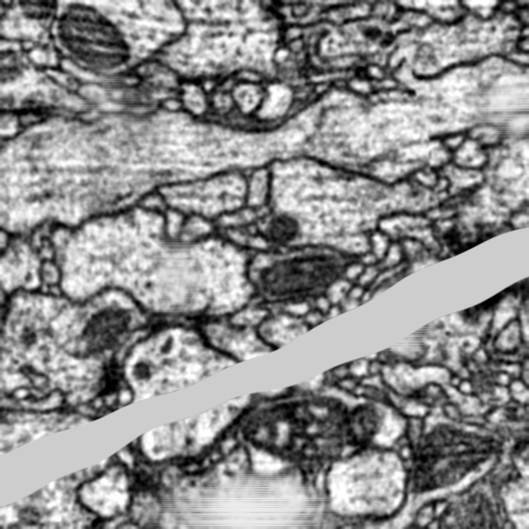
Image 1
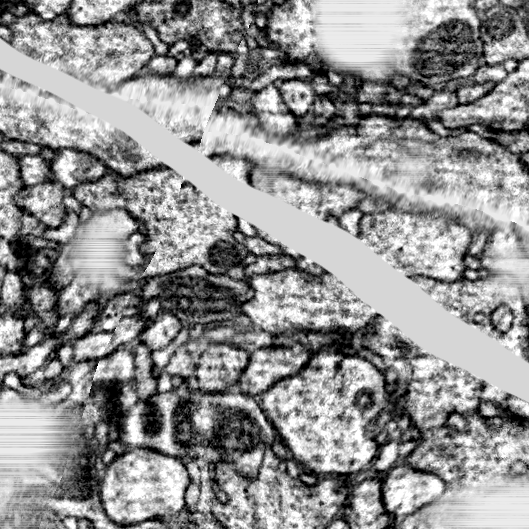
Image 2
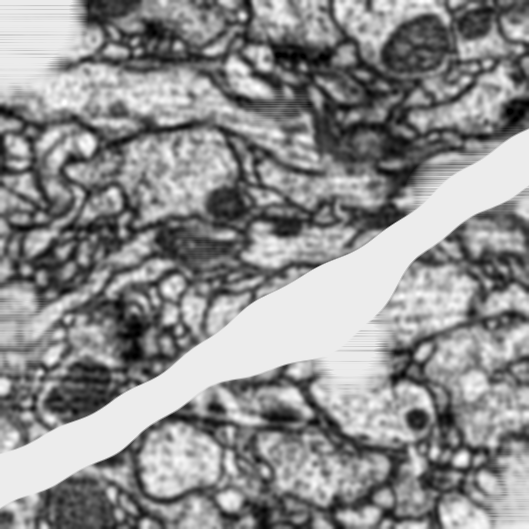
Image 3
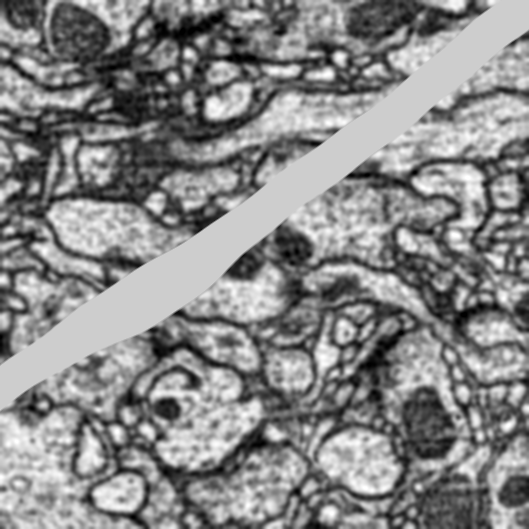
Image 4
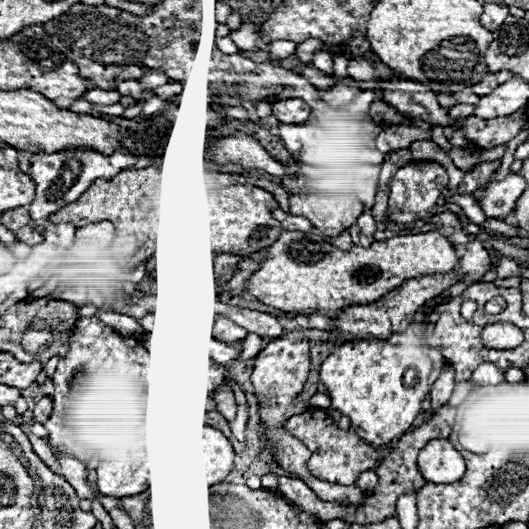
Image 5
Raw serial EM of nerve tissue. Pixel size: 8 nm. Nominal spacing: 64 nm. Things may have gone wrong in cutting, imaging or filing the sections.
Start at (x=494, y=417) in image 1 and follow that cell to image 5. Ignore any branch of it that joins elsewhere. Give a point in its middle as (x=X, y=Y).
(x=6, y=396)

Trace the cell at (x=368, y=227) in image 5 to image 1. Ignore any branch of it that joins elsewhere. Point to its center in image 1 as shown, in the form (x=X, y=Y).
(x=174, y=220)

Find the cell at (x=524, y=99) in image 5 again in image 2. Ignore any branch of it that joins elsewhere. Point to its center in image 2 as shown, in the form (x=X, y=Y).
(x=468, y=94)

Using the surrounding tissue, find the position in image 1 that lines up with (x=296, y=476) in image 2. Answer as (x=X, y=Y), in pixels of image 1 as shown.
(x=212, y=467)

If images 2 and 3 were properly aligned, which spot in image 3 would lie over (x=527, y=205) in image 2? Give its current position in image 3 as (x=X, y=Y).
(x=526, y=247)

